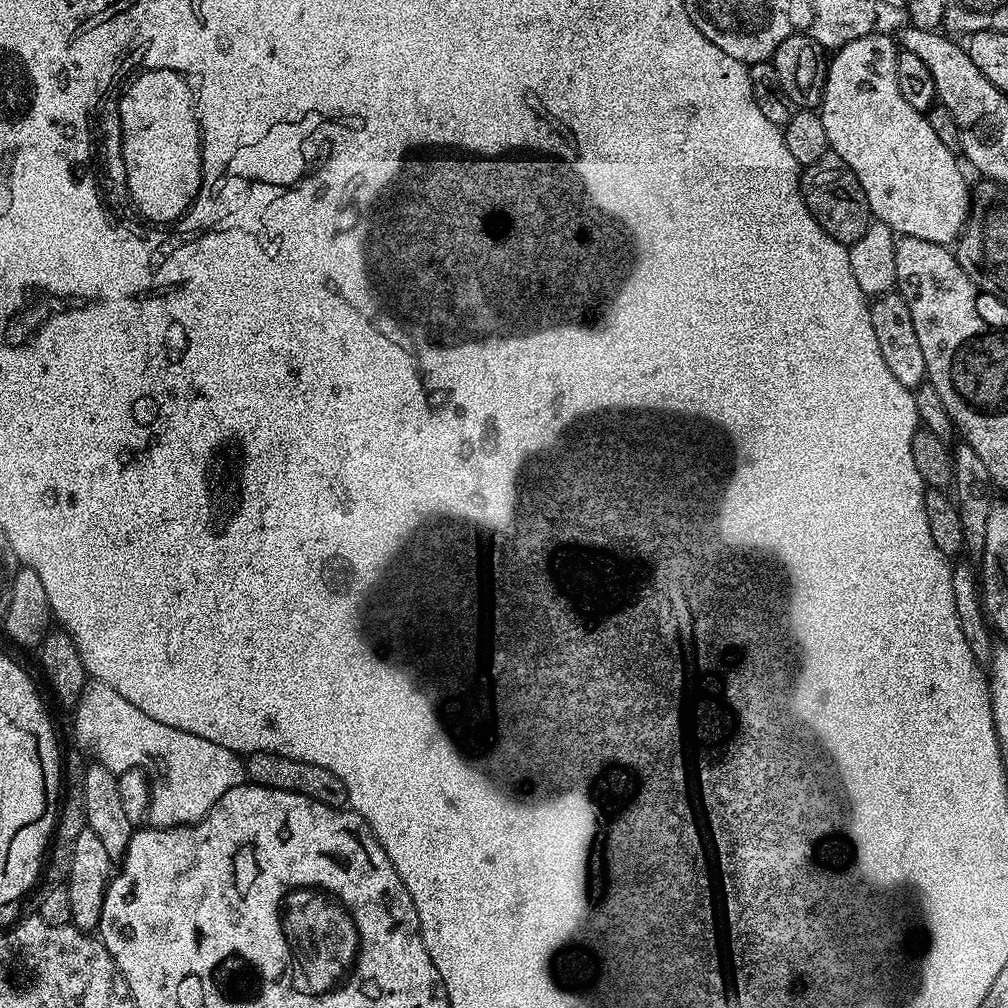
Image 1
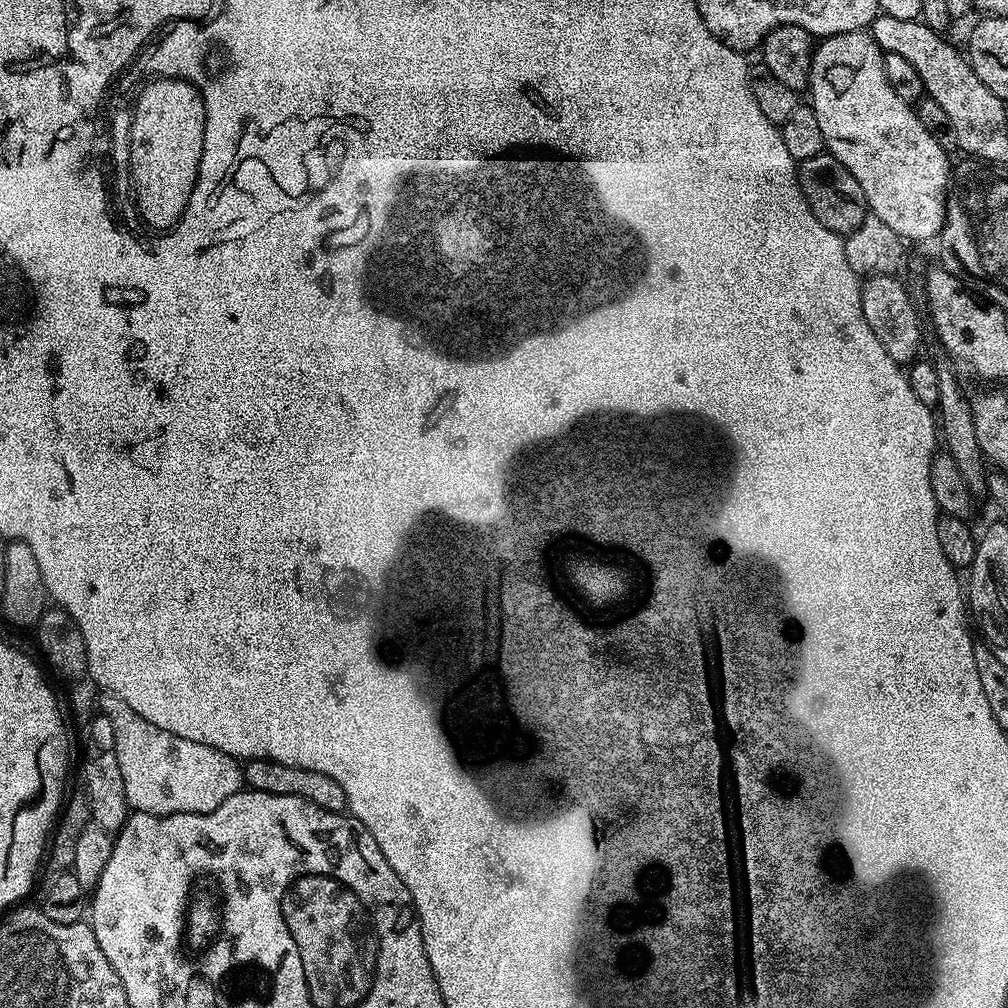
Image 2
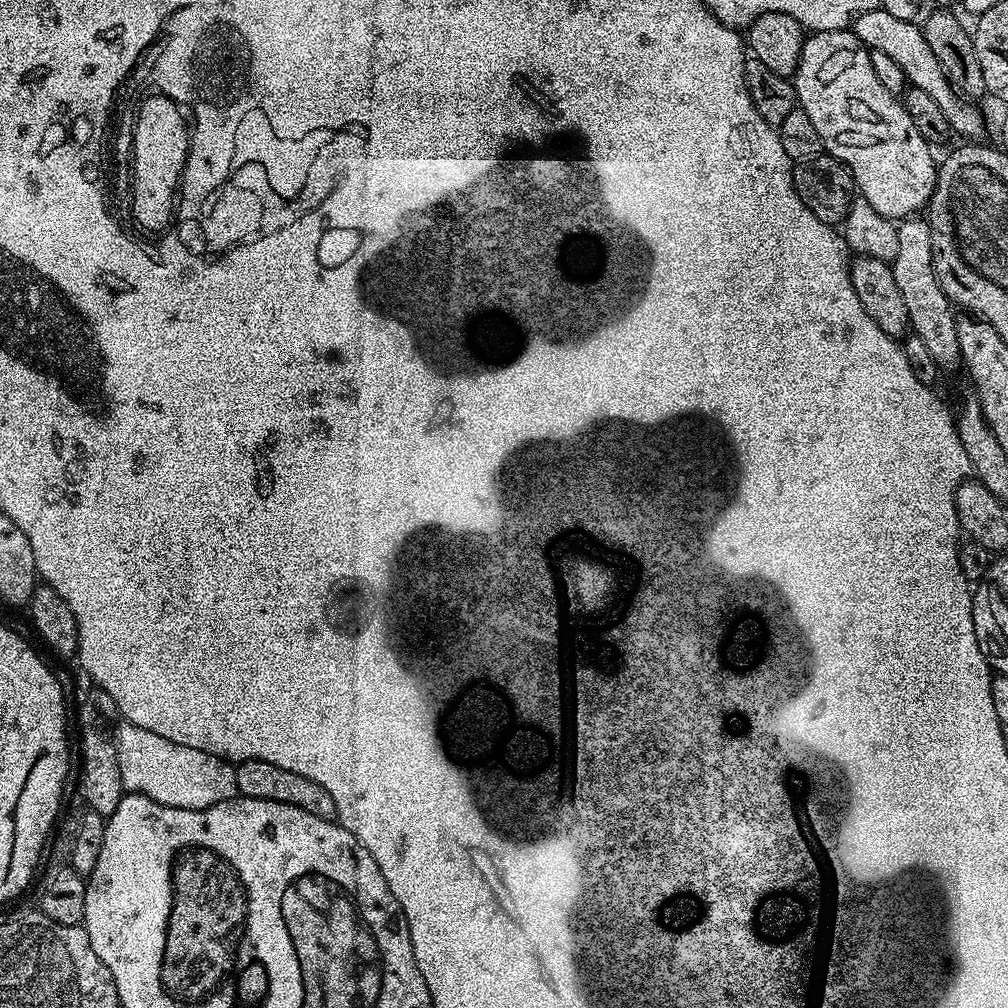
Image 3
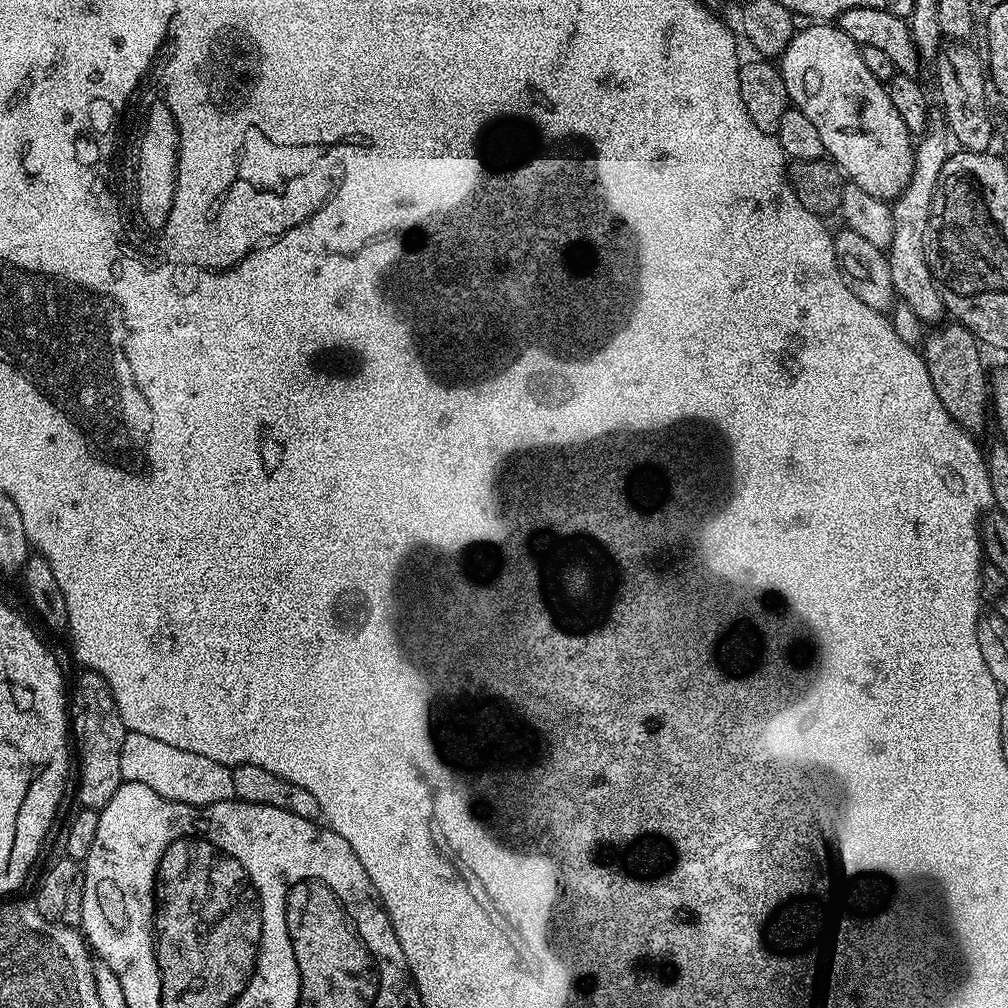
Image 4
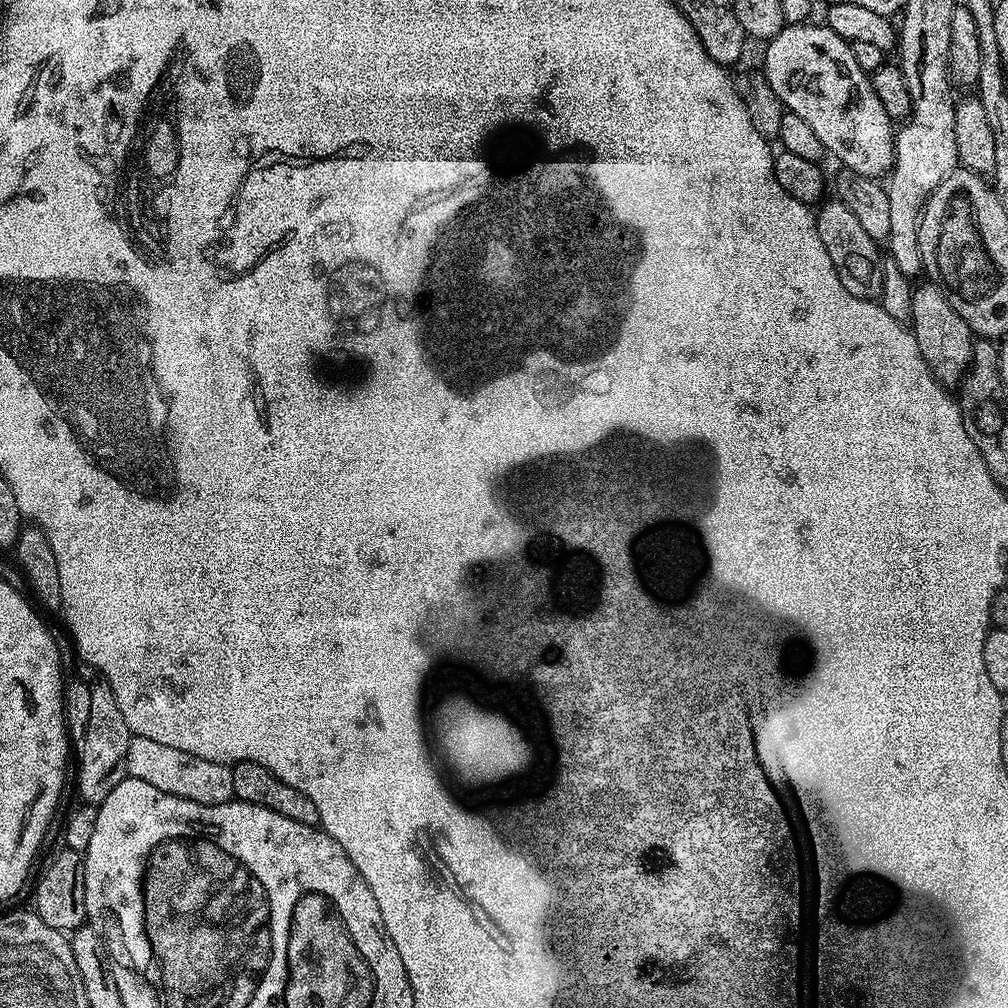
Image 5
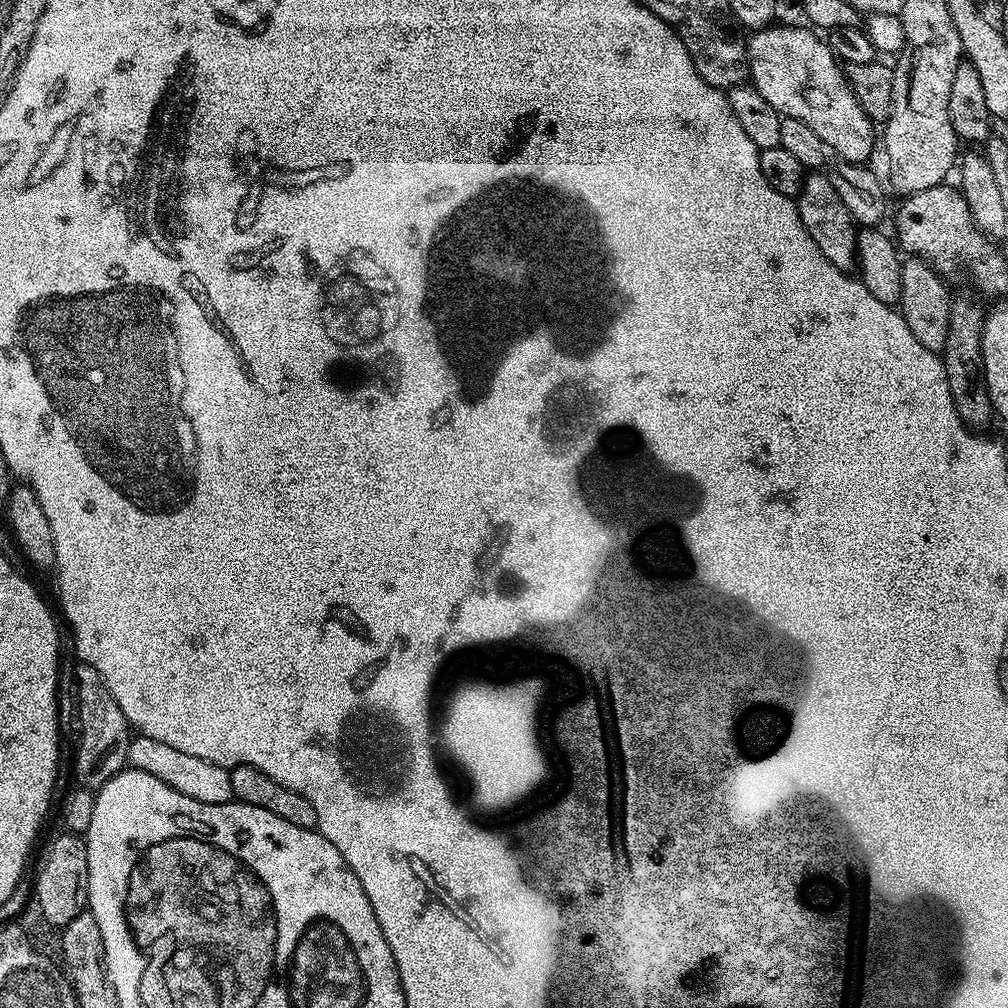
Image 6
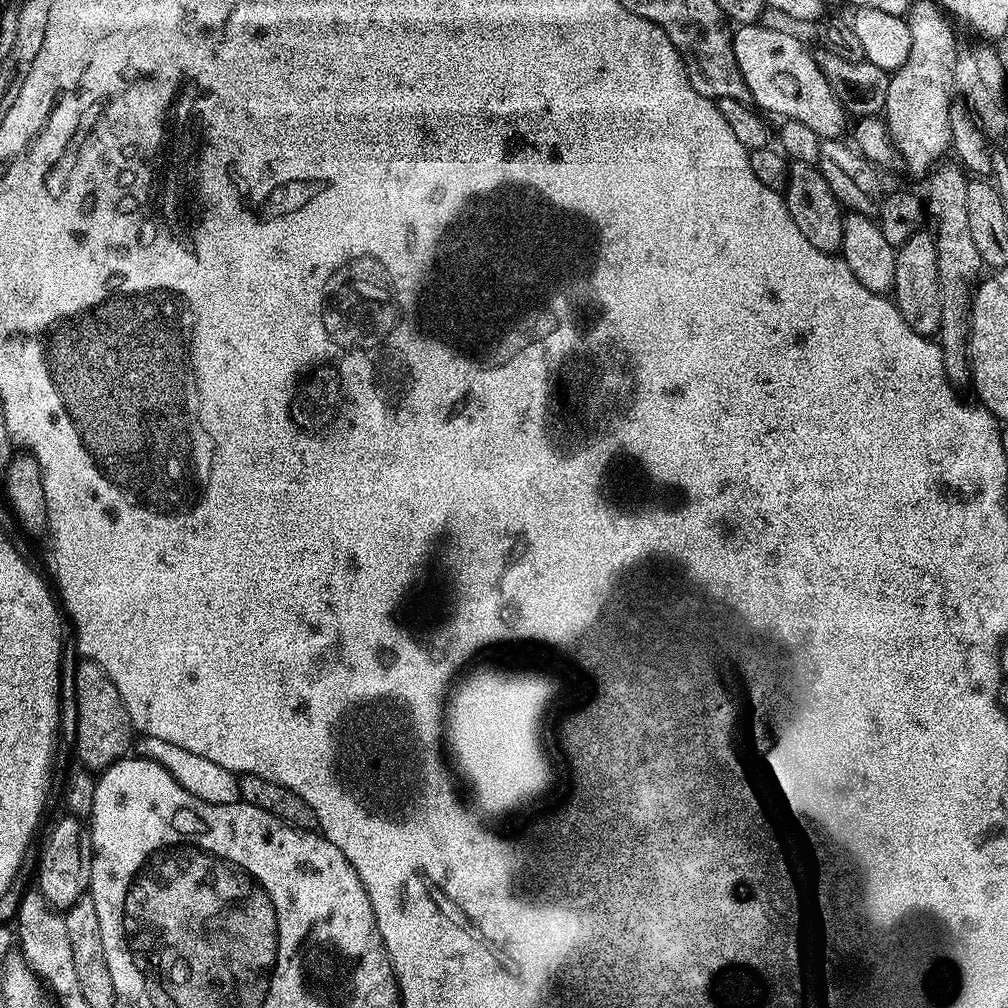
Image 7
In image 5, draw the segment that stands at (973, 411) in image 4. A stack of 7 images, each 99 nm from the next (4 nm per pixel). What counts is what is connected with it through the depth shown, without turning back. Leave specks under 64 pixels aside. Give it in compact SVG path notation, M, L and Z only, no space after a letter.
M931 282L917 283L912 289L912 318L910 327L918 342L918 350L922 350L922 358L926 366L941 384L945 386L959 385L964 379L968 365L972 363L972 346L974 333L950 306L950 302L940 289Z

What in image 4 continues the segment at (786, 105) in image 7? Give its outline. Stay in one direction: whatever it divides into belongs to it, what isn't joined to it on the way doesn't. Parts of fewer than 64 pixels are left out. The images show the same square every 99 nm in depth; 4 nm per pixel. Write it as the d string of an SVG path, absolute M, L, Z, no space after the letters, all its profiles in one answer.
M813 22L810 30L802 30L793 35L792 41L778 58L778 67L782 74L782 82L786 82L786 94L791 107L802 110L822 138L822 146L830 157L831 163L851 183L862 186L862 190L874 194L874 198L893 201L902 194L902 190L910 182L912 171L916 165L914 137L906 130L906 122L902 122L902 114L894 110L894 102L890 102L887 87L862 62L861 45L855 44L835 23Z

